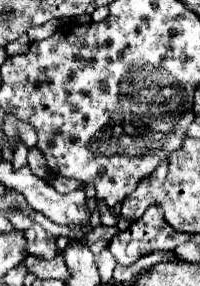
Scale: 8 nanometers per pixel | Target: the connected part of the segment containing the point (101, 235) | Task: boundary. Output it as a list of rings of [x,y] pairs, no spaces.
[[[96,226],[96,228],[84,238],[84,242],[90,246],[90,250],[92,250],[94,254],[98,254],[100,250],[104,250],[104,248],[108,246],[110,238],[112,238],[116,232],[118,232],[116,226]]]

